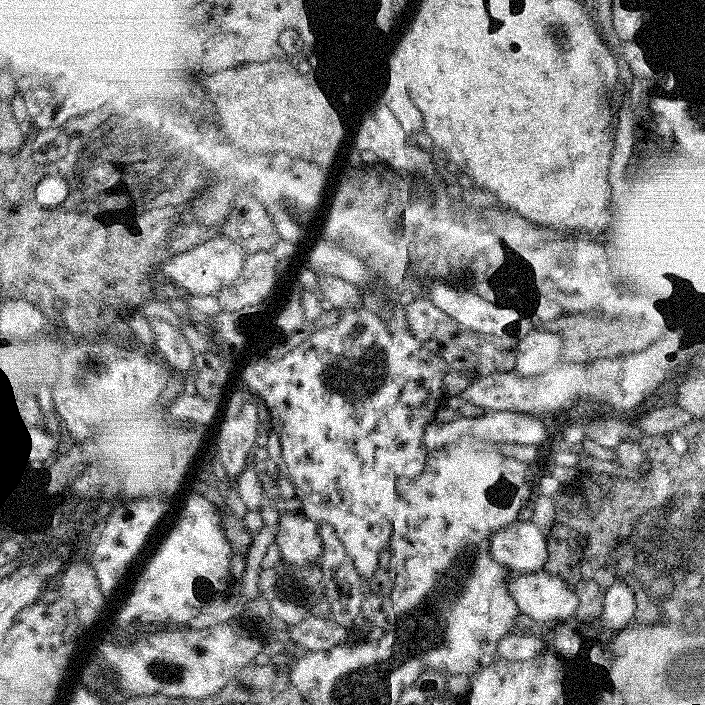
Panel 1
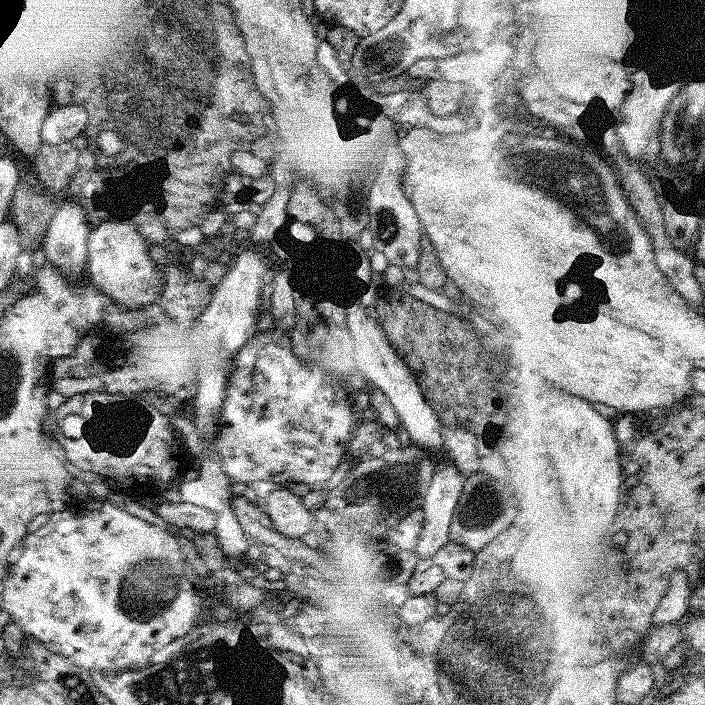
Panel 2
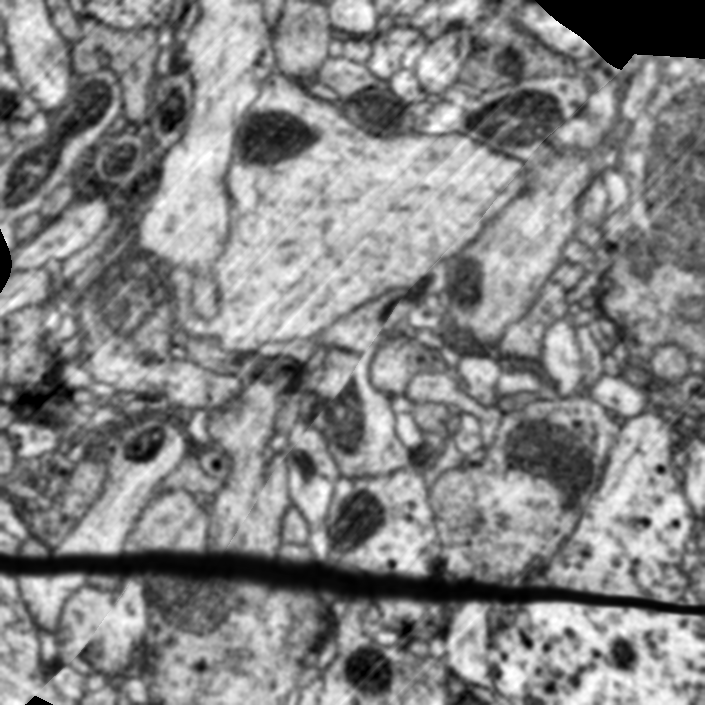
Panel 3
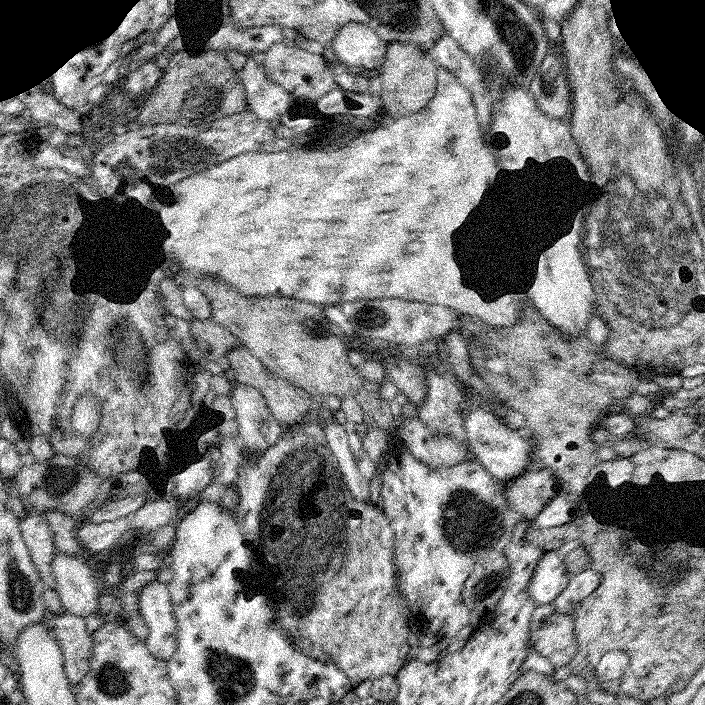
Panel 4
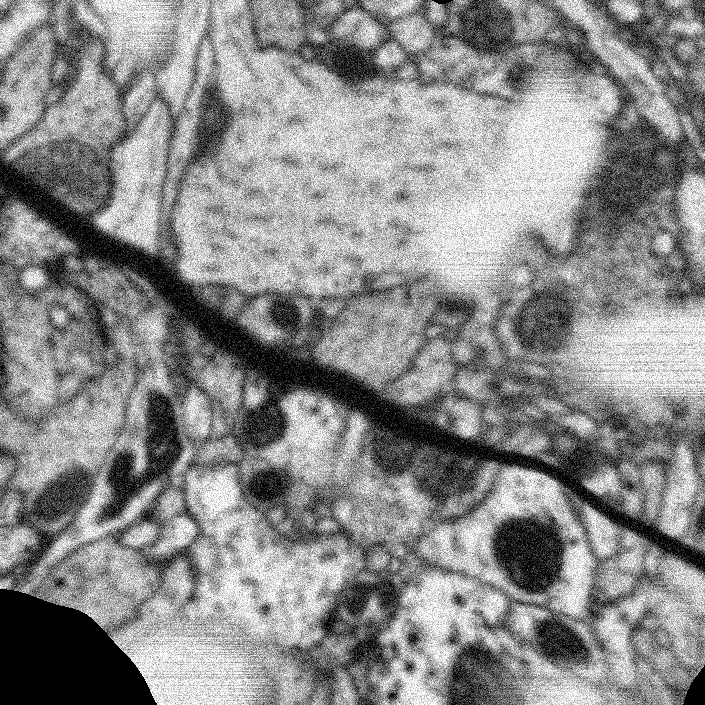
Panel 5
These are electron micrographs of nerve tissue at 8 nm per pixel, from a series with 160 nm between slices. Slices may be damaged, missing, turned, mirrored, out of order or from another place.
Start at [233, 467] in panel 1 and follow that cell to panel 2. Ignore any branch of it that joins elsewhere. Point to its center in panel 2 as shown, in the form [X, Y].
[185, 514]

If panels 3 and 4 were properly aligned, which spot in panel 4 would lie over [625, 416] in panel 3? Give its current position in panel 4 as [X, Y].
[212, 478]

